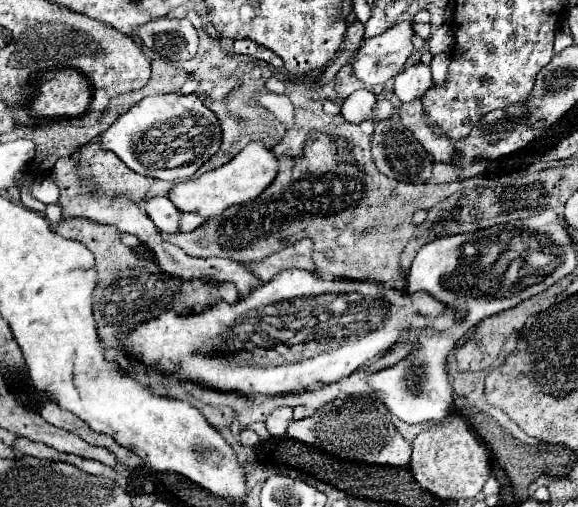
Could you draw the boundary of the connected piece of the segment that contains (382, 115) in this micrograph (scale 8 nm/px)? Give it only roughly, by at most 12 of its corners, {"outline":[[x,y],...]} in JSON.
{"outline":[[379,100],[375,108],[375,126],[392,115],[394,107],[389,100]]}

